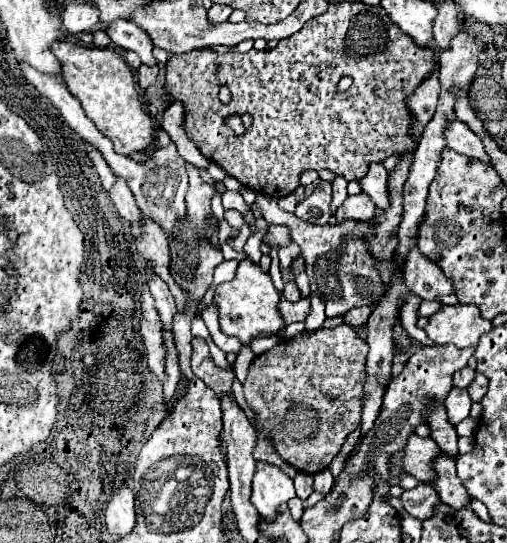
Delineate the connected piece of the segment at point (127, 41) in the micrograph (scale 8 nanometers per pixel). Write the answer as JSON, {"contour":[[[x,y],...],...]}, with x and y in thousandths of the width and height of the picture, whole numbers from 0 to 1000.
{"contour":[[[260,41],[213,44],[213,66],[221,70],[221,81],[249,92],[264,92],[284,118],[292,122],[308,118],[308,107],[300,99],[300,70],[280,52],[268,52],[268,44]]]}

